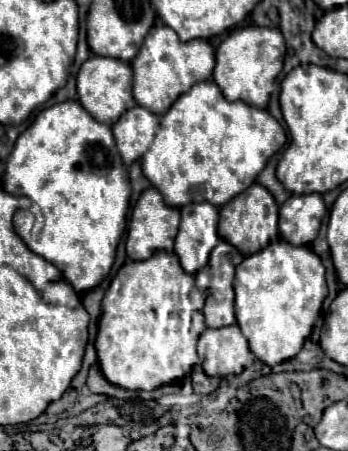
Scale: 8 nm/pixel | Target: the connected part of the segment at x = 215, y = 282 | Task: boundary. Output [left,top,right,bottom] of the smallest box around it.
[196,240,242,328]

